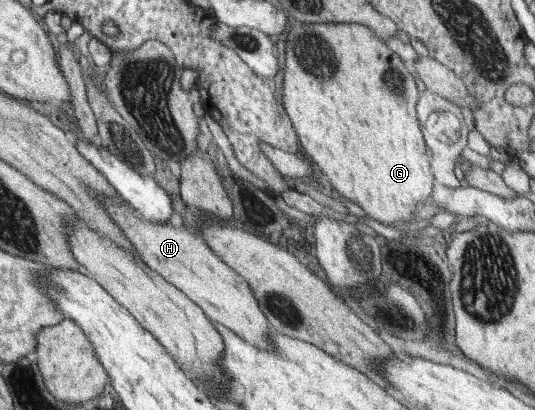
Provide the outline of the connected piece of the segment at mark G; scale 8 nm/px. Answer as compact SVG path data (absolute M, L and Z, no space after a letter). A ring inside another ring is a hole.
M292 21L288 30L288 39L285 42L286 64L284 68L283 88L281 89L282 102L286 114L292 119L293 126L300 138L300 148L307 159L319 170L324 172L334 186L339 198L345 198L358 205L370 219L380 224L394 227L403 223L415 222L414 214L425 203L428 203L433 194L436 180L431 171L430 158L426 154L427 146L420 131L418 117L416 117L416 102L420 97L418 87L412 76L412 69L398 54L389 48L388 43L378 38L372 27L350 22L324 22L320 24Z

